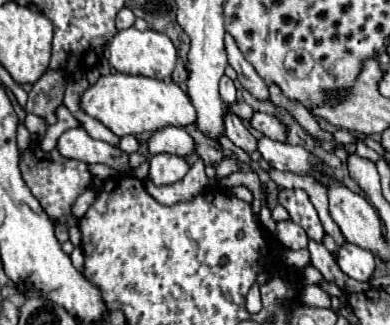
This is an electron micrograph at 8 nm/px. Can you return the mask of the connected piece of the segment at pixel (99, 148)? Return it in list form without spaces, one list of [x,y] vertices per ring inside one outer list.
[[[81,127],[65,131],[57,141],[57,151],[63,157],[75,159],[75,161],[101,163],[101,165],[107,165],[115,171],[129,169],[129,155],[125,151],[121,151],[105,141],[91,139],[85,133],[85,129],[81,129]]]

